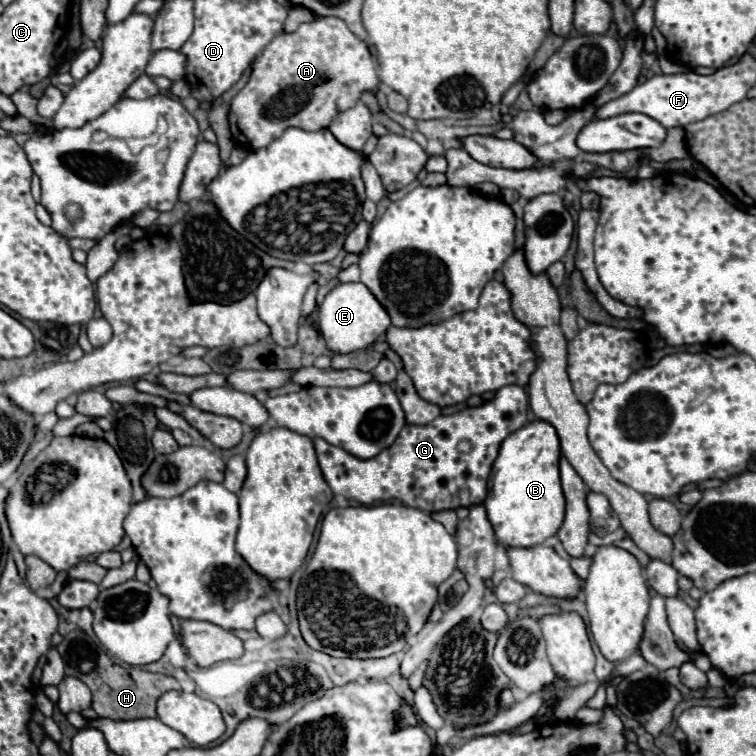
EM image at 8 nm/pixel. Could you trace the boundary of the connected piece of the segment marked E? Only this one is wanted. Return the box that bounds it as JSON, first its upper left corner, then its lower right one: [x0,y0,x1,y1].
[318,283,392,355]

